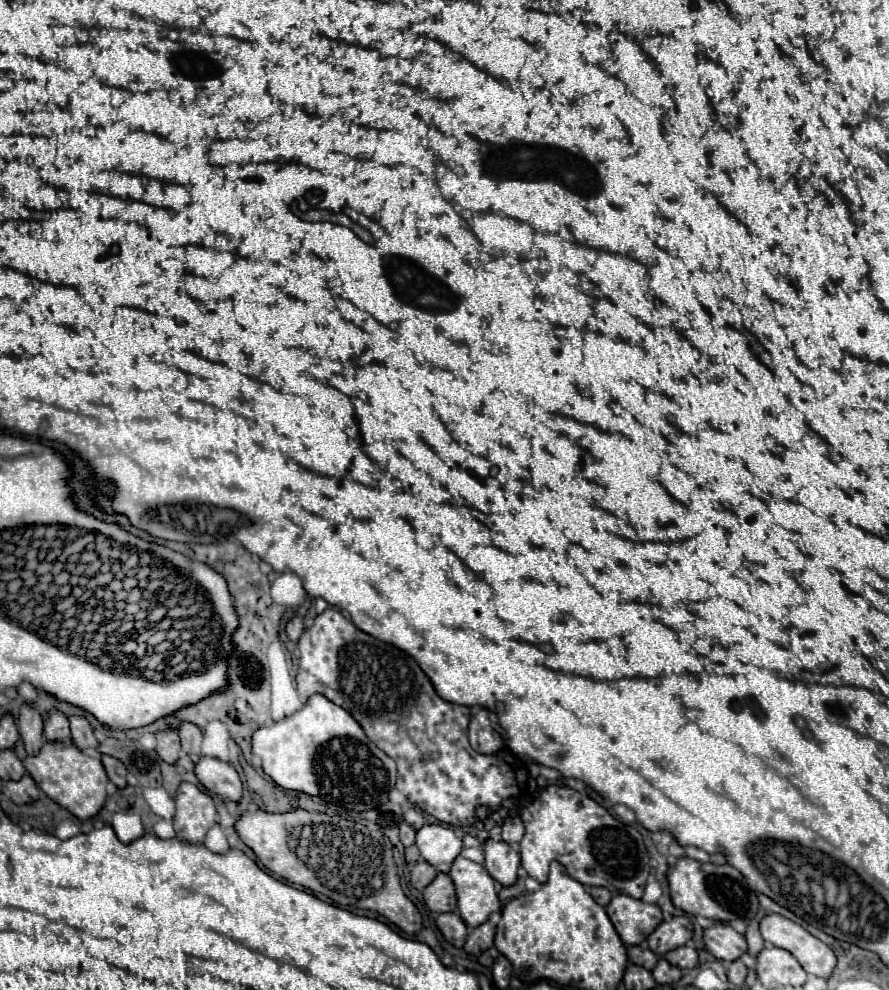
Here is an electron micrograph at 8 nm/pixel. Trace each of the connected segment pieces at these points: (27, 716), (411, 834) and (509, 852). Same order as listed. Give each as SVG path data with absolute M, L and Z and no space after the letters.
M29 702L19 708L19 732L27 754L37 754L45 742L43 716L35 706L29 706Z
M401 822L399 824L399 838L401 838L403 846L407 848L407 846L411 846L415 842L415 830L407 822Z
M487 838L483 844L483 852L485 852L485 870L495 880L499 880L503 886L509 886L517 880L517 868L521 858L519 858L519 852L511 844L503 840L495 842Z

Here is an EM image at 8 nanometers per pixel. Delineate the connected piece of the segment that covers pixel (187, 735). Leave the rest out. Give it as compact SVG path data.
M181 722L179 726L179 736L181 736L181 746L187 754L199 754L201 752L201 742L203 742L203 732L197 724L193 722Z

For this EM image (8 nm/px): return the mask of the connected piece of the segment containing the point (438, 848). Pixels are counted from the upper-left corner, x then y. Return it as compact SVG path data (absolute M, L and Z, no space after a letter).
M425 824L417 830L417 846L421 856L439 872L449 872L453 860L461 852L461 838L445 824Z

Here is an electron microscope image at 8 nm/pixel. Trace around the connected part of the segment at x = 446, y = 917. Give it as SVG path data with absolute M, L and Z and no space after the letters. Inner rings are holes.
M445 912L445 914L441 914L437 918L437 928L445 936L445 940L451 942L457 948L461 948L465 944L465 938L469 934L467 924L463 922L463 918L457 912Z

